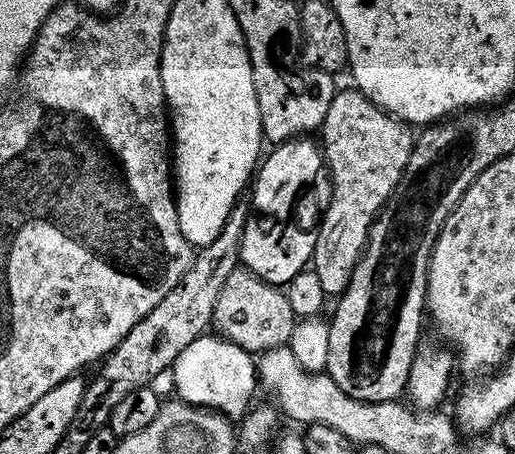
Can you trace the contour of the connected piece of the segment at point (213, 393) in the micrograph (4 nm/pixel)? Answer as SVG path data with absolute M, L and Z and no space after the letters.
M213 333L200 335L191 341L191 345L187 345L187 349L183 349L183 353L179 353L171 368L172 381L172 390L177 390L174 391L176 398L182 403L220 411L222 415L230 417L244 416L250 406L249 398L252 397L253 390L258 390L259 387L254 356L237 343L230 343Z

